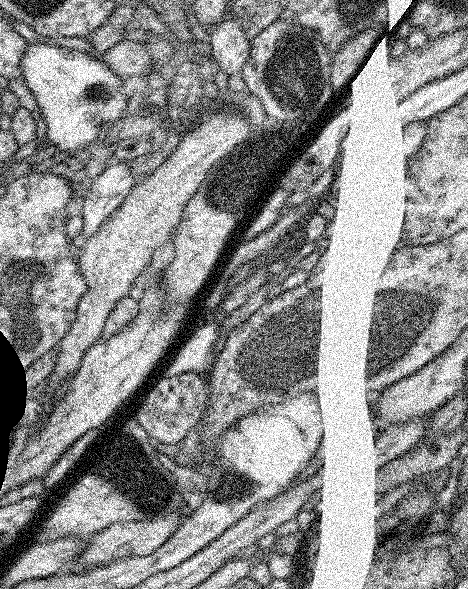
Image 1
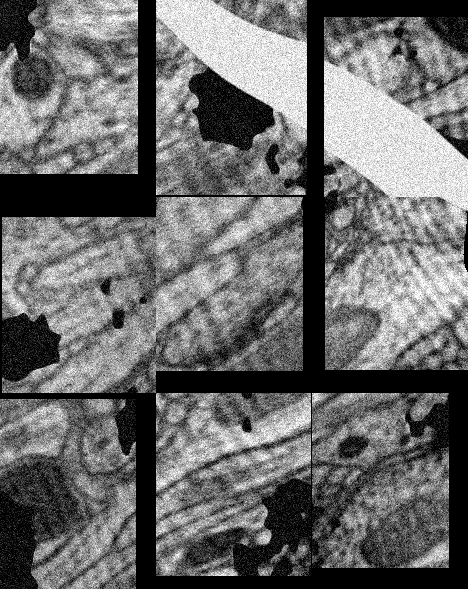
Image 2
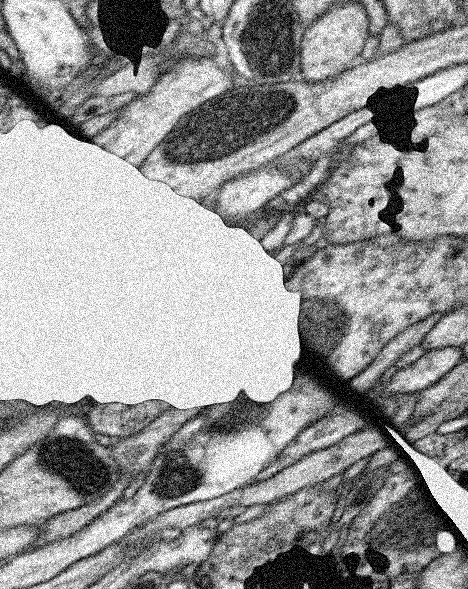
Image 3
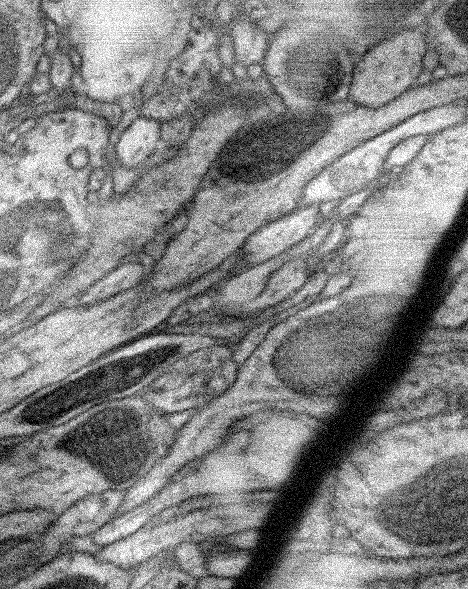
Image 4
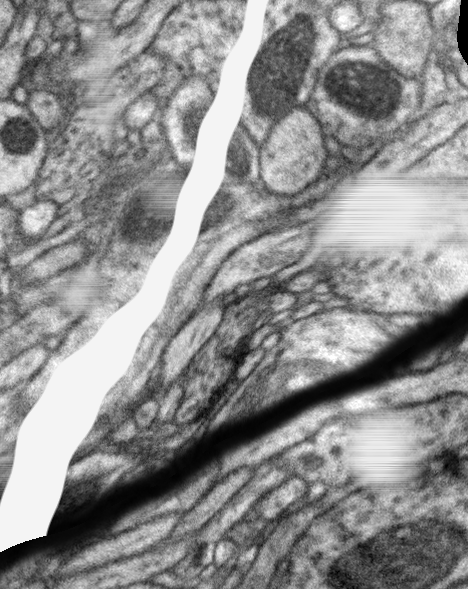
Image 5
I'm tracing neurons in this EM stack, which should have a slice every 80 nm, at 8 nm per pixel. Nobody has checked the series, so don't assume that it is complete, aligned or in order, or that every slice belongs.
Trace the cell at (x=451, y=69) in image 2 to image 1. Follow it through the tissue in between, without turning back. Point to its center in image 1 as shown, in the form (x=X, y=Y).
(x=441, y=0)

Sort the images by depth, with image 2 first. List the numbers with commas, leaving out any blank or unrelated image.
2, 5, 4, 1, 3

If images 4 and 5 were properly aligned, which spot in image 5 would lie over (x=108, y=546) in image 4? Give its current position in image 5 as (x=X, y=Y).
(x=33, y=588)

